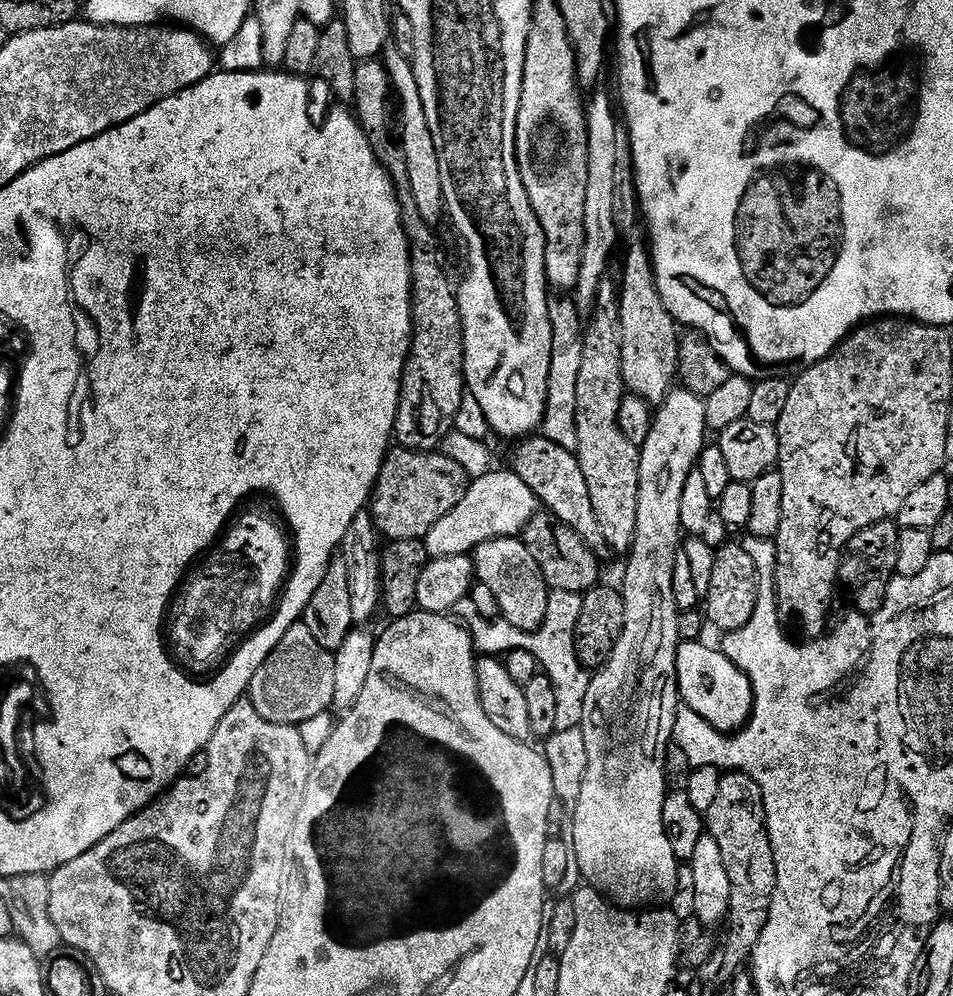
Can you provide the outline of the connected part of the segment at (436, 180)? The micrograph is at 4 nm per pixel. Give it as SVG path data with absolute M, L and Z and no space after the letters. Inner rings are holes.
M389 42L384 47L382 62L392 79L392 91L395 99L397 101L400 99L400 136L398 132L398 143L406 158L406 171L410 173L410 190L414 194L415 204L418 205L418 214L422 214L422 218L427 224L439 225L439 220L445 219L446 216L442 174L438 166L438 150L434 146L434 134L430 134L430 122L426 122L426 106L422 106L422 93L418 90L418 78L414 78L411 59L404 56L402 50L398 50L395 42Z

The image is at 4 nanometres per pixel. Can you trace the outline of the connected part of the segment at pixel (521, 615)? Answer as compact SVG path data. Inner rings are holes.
M499 536L497 540L487 540L477 545L471 557L475 579L490 586L490 590L494 590L494 598L498 598L500 616L522 631L534 632L538 629L549 616L550 589L542 570L538 570L538 562L534 562L530 550L526 550L523 539Z

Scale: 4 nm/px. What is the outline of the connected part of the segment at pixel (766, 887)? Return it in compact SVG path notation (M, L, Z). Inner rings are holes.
M729 771L721 775L718 798L706 813L706 828L718 842L726 874L730 874L730 906L726 921L728 941L725 944L723 941L719 960L721 959L721 974L725 978L731 978L743 969L740 968L743 964L745 967L751 961L768 921L768 911L776 889L776 863L768 837L768 821L764 819L764 799L758 782L754 782L754 778L744 772Z

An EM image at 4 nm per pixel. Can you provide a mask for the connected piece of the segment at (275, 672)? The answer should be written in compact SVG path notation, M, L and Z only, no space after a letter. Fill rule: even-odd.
M297 622L286 630L282 642L258 666L246 693L247 699L266 722L300 725L306 718L329 711L333 707L334 674L336 657L314 639L314 634L303 622Z

